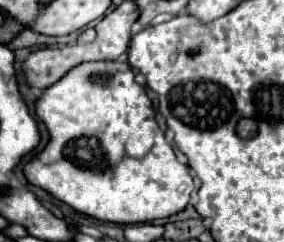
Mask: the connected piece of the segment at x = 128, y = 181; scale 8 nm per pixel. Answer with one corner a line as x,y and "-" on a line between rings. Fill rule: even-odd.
85,62
69,70
57,84
49,86
35,104
37,116
47,126
51,140
45,150
25,166
25,178
47,190
73,210
103,222
137,224
153,222
179,214
189,204
193,178
189,168
181,164
165,140
163,130
155,122
155,110
145,88
135,82
129,64
121,62
-
69,160
105,160
105,168
77,166

